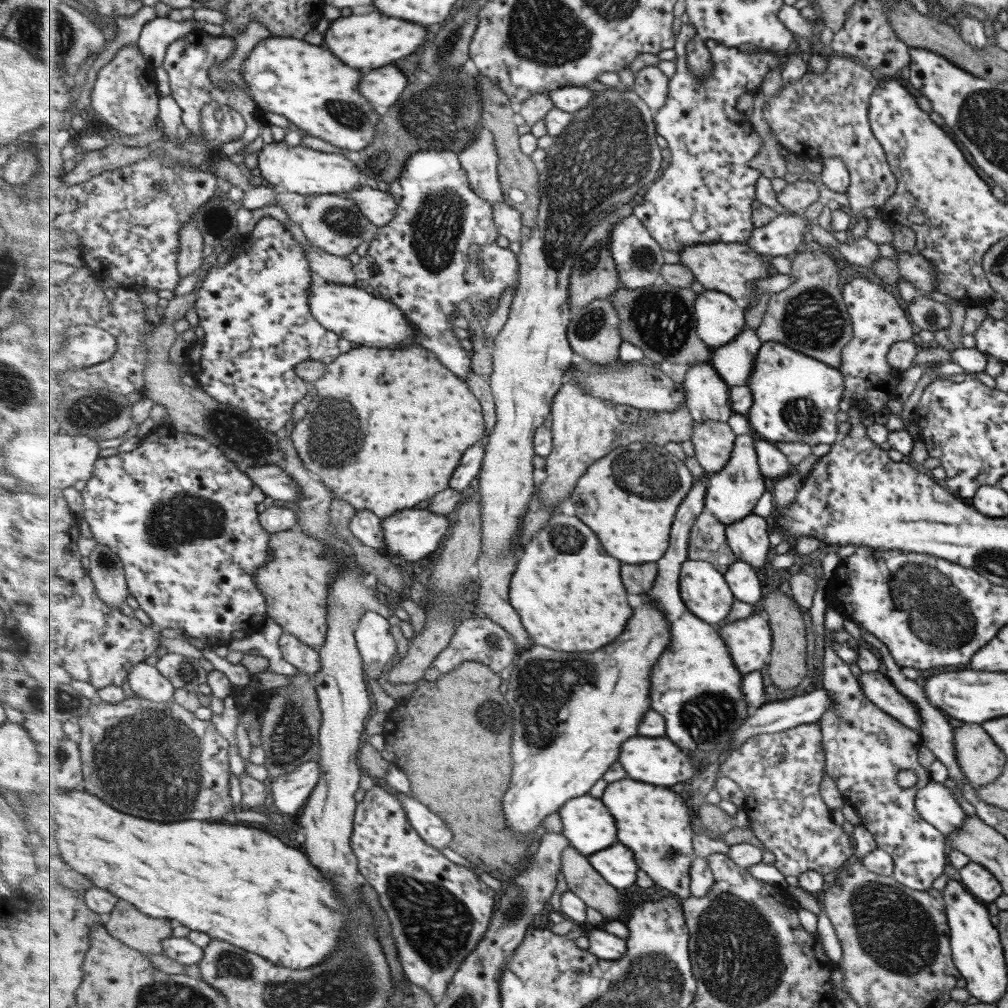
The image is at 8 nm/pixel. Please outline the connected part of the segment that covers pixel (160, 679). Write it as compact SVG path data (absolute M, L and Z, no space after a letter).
M146 663L131 669L128 685L136 696L159 703L174 700L177 689L156 666Z

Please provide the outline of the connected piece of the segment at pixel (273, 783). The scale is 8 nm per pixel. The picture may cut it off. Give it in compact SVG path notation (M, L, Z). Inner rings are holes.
M315 761L301 764L289 774L269 781L268 790L274 799L274 806L283 816L291 817L307 804L321 778L321 765Z

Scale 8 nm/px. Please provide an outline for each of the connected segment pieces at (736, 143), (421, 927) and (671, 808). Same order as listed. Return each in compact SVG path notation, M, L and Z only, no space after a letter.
M692 23L682 25L674 49L678 57L677 72L670 77L670 99L665 107L654 112L654 120L659 135L665 138L670 149L671 162L655 184L647 188L633 209L633 214L643 221L655 240L665 250L677 253L685 247L703 243L748 243L756 230L753 224L753 202L757 200L757 180L761 170L749 166L764 147L764 141L754 130L750 117L737 110L739 97L756 94L763 84L769 70L783 67L785 55L769 50L756 49L754 52L741 52L730 45L717 40L706 40L708 49L713 53L714 70L704 76L696 76L688 66L687 45L698 35L698 29Z
M378 784L366 791L363 802L358 803L354 823L352 847L358 857L361 877L377 892L380 904L391 918L403 972L409 981L429 991L438 1004L446 997L447 989L463 961L476 950L489 931L498 894L473 869L445 858L438 848L427 844L410 823L401 797L387 792Z
M626 776L607 785L602 801L619 824L619 840L635 852L635 860L639 860L639 866L653 882L681 899L692 898L691 869L696 835L691 826L691 811L683 798L669 787L659 788Z

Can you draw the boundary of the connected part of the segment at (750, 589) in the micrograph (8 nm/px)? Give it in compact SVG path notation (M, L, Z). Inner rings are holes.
M738 560L731 564L724 576L735 595L735 599L755 606L763 598L762 577L757 574L755 565Z

